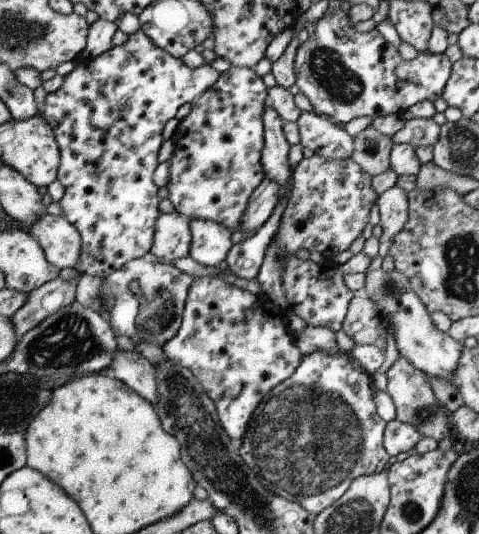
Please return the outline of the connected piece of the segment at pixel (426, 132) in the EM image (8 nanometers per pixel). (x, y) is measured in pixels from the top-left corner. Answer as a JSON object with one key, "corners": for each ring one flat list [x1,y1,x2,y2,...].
{"corners":[[431,119,406,120,405,127,392,136,395,145,434,146,440,137,440,126]]}

